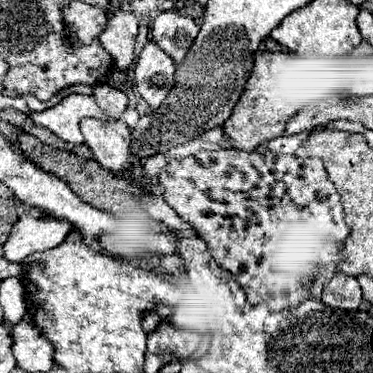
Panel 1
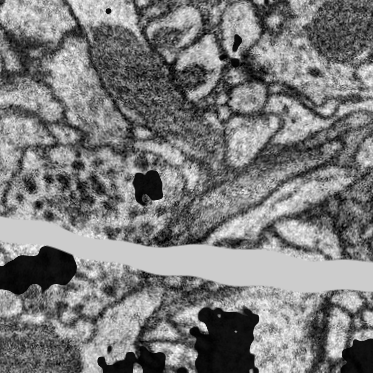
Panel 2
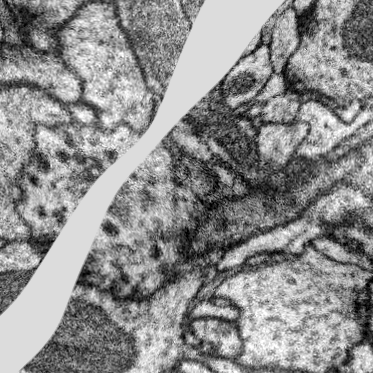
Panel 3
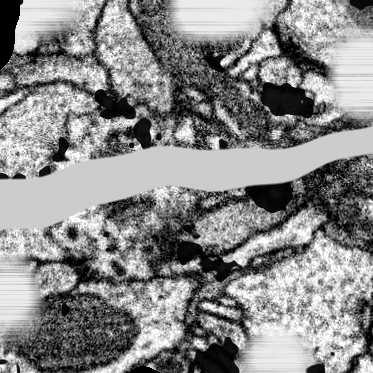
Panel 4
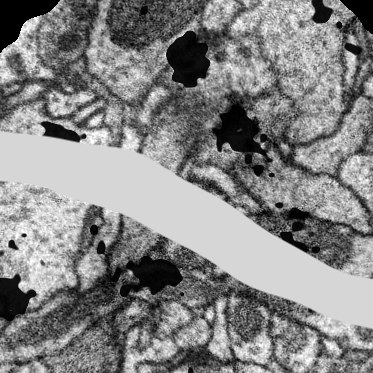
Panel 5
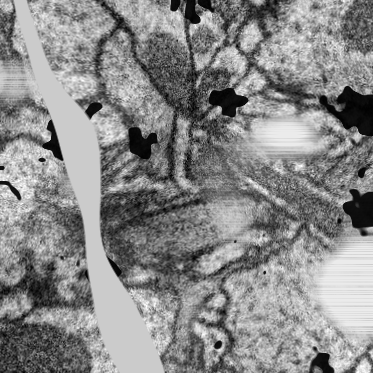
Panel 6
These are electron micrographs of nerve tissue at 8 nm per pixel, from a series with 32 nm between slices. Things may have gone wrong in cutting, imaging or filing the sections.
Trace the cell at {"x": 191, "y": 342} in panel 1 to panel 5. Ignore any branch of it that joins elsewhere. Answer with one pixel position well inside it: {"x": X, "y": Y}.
{"x": 60, "y": 104}

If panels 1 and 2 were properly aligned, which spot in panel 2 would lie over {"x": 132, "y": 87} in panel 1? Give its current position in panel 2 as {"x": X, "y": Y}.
{"x": 225, "y": 80}

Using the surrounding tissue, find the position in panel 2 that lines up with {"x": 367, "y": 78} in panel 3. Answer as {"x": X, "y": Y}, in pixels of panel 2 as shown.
{"x": 338, "y": 77}

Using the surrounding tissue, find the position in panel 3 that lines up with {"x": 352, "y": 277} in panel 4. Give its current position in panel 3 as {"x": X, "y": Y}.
{"x": 346, "y": 284}

